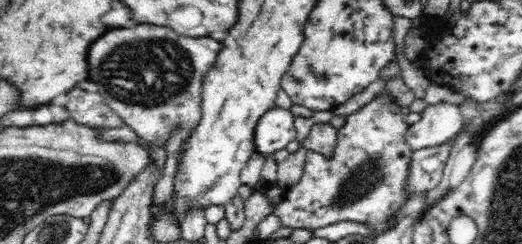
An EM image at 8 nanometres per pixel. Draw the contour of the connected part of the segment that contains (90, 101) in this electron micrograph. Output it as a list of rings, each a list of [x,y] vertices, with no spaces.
[[[73,89],[66,94],[64,107],[75,124],[91,130],[122,128],[126,126],[98,92]]]

